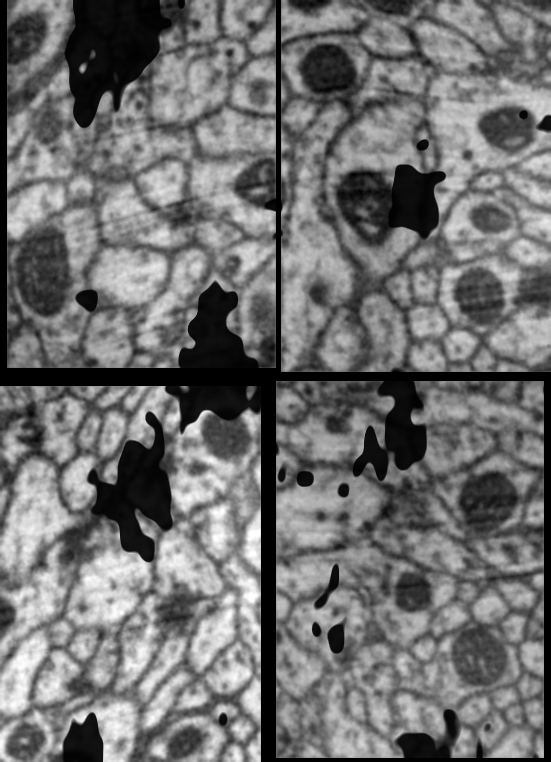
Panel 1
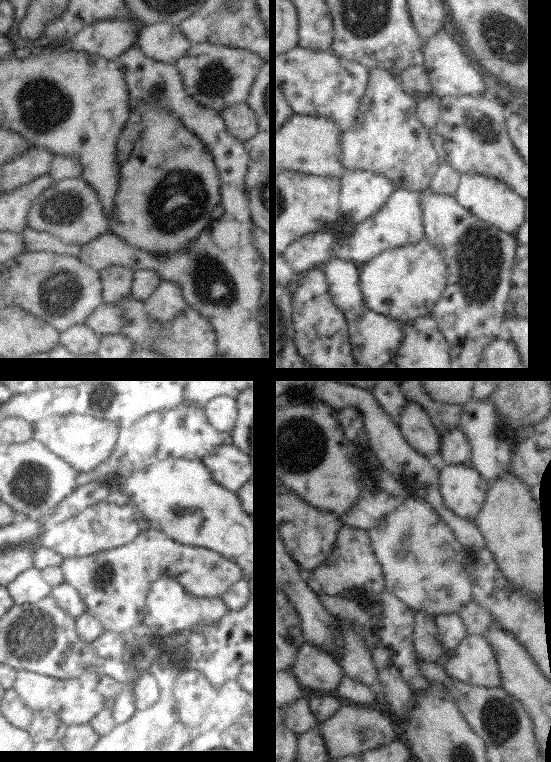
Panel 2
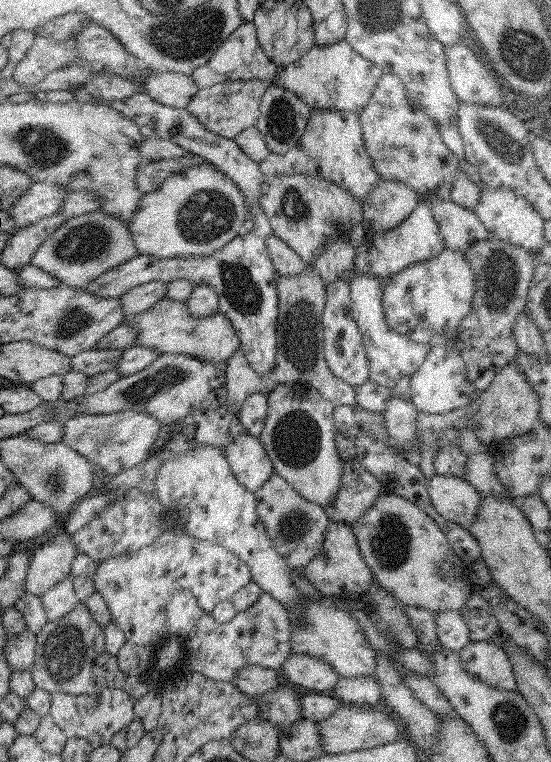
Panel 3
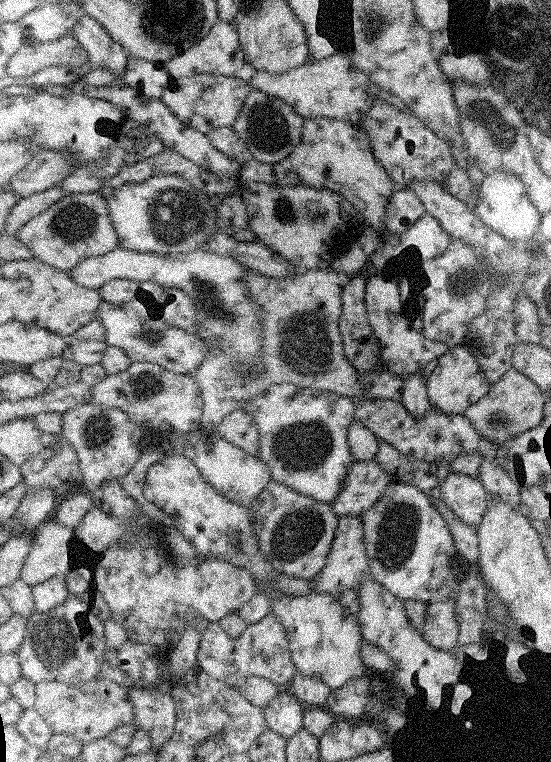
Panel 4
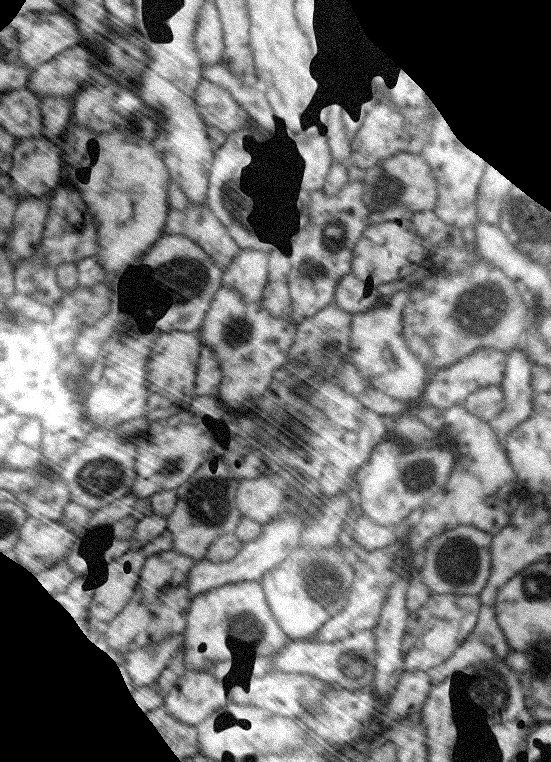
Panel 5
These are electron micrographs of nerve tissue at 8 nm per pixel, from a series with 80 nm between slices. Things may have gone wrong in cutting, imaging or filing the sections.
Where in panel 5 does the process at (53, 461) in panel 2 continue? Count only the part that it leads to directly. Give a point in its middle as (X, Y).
(46, 537)

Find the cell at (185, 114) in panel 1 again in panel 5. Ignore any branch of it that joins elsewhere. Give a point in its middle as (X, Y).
(531, 535)

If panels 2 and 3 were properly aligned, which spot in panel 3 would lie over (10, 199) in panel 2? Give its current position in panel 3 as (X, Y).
(18, 240)

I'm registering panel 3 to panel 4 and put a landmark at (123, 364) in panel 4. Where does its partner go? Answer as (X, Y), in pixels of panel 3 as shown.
(142, 364)

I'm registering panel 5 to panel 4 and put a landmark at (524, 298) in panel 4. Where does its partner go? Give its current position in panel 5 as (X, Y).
(508, 248)

